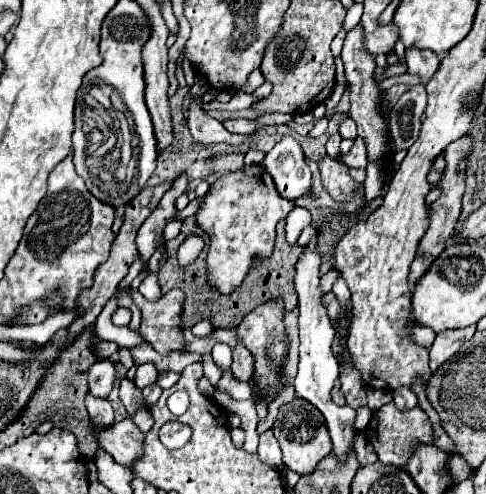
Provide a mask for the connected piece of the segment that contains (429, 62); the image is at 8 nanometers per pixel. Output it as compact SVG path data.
M407 48L405 50L405 62L407 62L407 72L417 74L423 78L423 82L429 82L431 76L435 74L441 58L435 52L429 50L419 50L419 48Z

